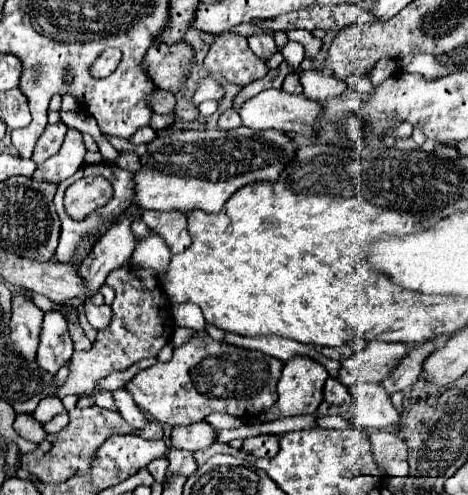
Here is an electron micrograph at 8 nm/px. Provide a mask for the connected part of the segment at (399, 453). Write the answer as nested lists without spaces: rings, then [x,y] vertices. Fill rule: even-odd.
[[[374,431],[368,435],[372,443],[372,453],[378,465],[386,469],[390,477],[408,475],[408,455],[406,443],[390,431]]]

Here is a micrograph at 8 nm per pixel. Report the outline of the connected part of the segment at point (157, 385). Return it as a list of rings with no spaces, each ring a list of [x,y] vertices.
[[[210,337],[192,339],[186,345],[174,349],[174,357],[166,363],[156,363],[148,369],[138,371],[132,381],[128,381],[126,389],[132,393],[134,403],[148,413],[158,423],[176,427],[176,425],[192,425],[204,421],[210,413],[228,413],[234,417],[260,415],[276,403],[276,383],[280,379],[284,363],[260,351],[248,351],[234,345],[218,343]]]

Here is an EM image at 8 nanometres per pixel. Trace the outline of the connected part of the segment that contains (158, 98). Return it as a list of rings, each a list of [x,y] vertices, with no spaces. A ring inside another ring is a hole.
[[[156,91],[148,95],[148,107],[154,113],[174,113],[174,93],[172,91]]]

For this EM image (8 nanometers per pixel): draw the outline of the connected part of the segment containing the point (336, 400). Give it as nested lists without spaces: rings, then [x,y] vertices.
[[[328,377],[324,385],[324,401],[328,401],[330,405],[342,405],[342,403],[350,403],[352,397],[346,385],[336,381],[334,377]]]

